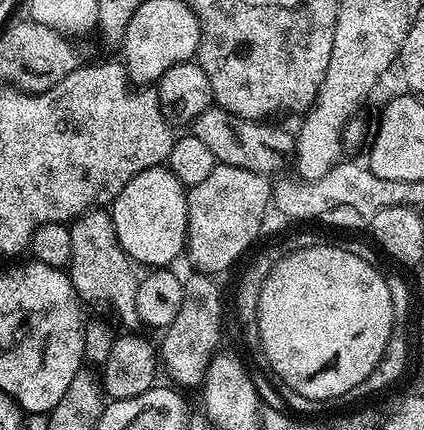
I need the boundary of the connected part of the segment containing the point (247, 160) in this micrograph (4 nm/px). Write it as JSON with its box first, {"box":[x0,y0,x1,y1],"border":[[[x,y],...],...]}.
{"box":[191,105,296,177],"border":[[[212,105],[193,122],[191,133],[211,148],[212,154],[220,164],[242,167],[243,170],[271,177],[274,176],[273,173],[283,170],[288,159],[290,162],[296,154],[296,136],[291,131],[289,133],[271,125],[273,124],[231,115],[230,112]]]}

